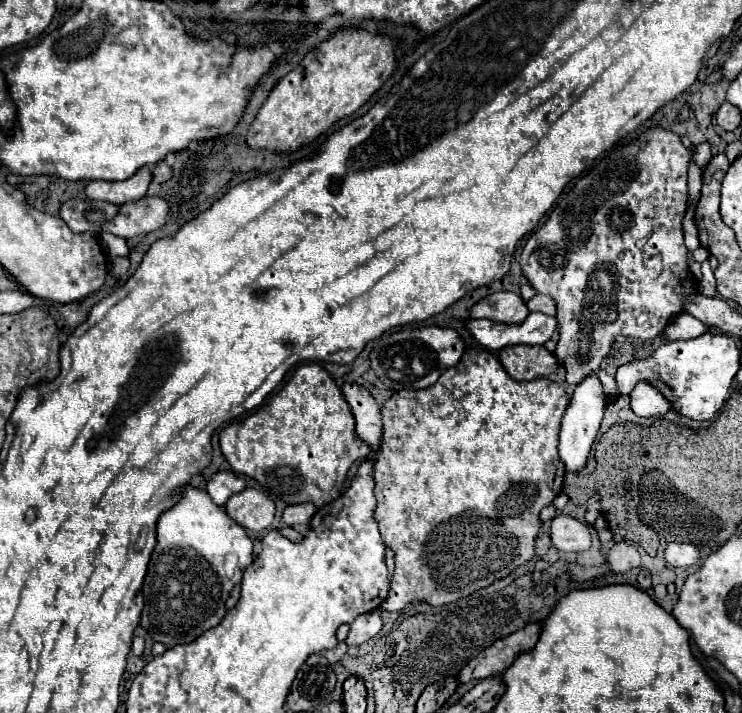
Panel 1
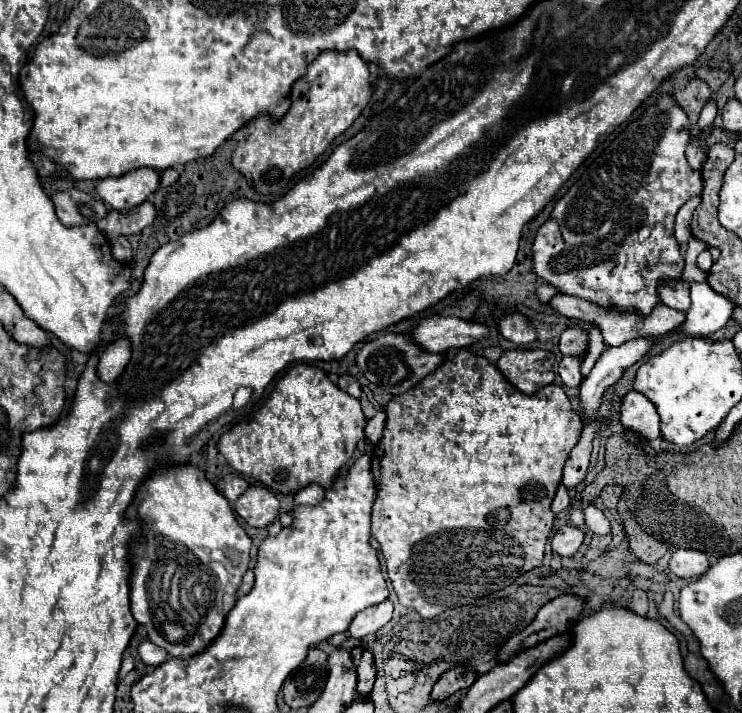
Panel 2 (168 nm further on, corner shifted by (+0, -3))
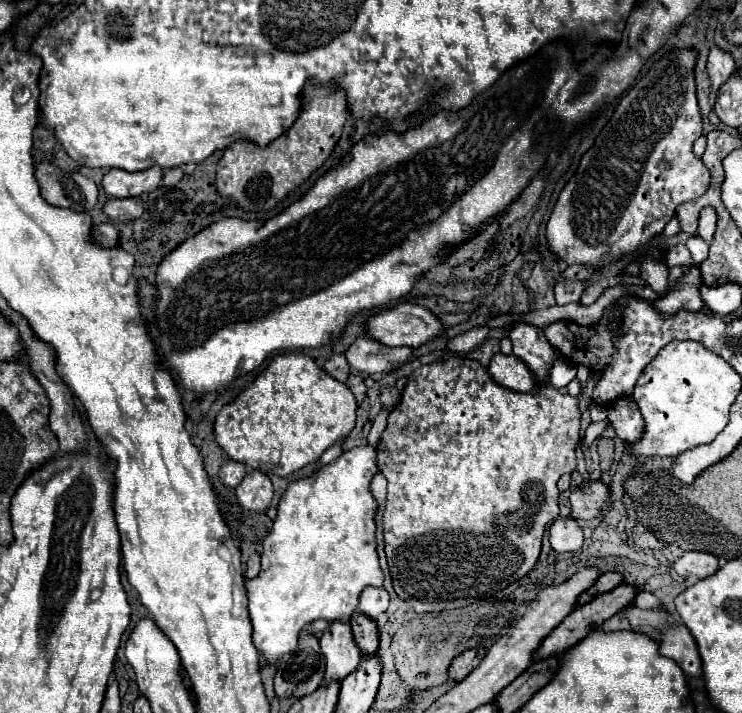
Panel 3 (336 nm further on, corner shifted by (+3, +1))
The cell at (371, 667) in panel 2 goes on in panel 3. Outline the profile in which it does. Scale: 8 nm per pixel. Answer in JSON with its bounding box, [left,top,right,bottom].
[351,612,379,656]

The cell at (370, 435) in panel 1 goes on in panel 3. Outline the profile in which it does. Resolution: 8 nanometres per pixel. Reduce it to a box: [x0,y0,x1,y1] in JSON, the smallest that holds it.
[325,354,349,382]

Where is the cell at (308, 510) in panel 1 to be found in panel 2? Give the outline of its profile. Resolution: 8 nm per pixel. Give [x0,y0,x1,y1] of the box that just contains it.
[296,484,324,504]

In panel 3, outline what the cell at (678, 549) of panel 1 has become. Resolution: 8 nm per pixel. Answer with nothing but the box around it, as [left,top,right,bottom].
[673,552,719,578]

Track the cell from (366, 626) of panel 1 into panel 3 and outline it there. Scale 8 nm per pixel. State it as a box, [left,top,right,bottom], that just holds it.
[359,588,389,618]

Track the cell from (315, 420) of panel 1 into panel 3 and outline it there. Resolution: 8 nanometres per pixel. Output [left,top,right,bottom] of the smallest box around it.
[215,354,357,478]

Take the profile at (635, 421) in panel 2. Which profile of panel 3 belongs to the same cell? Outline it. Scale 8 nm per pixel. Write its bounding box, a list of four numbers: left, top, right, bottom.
[607,396,645,442]

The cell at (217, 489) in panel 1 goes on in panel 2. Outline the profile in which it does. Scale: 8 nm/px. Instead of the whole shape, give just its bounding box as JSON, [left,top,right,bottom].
[216,474,250,504]

